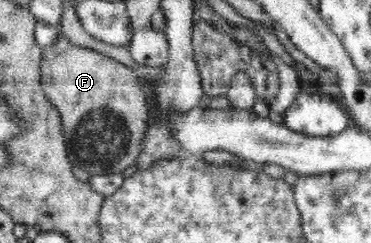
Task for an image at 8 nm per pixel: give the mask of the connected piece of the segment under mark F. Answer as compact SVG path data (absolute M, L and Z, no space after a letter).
M59 29L59 37L51 43L51 46L44 48L42 51L41 59L41 86L43 86L43 92L47 97L47 100L59 111L62 120L62 131L64 141L66 142L68 162L73 166L81 167L81 170L87 172L90 175L103 175L103 173L115 174L123 173L125 169L133 166L137 163L138 153L141 152L141 143L145 139L145 131L147 131L147 121L149 121L148 110L148 97L143 90L143 84L139 84L139 78L137 74L133 72L133 69L119 63L119 61L103 55L88 47L79 47L73 45L67 40L63 39L62 33Z

